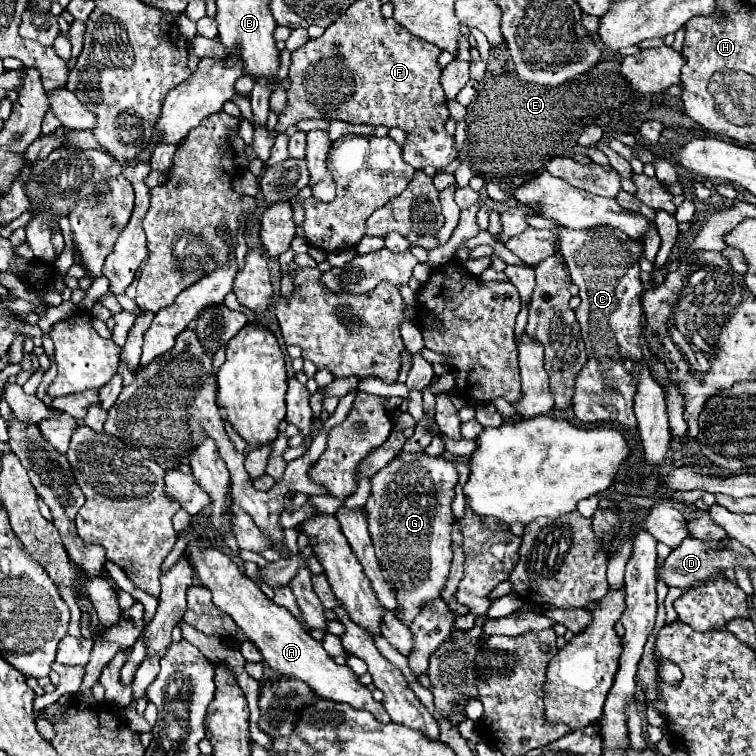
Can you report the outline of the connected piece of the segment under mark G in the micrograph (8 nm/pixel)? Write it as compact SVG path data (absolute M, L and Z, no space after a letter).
M401 452L371 478L371 484L371 494L365 504L369 534L379 562L395 584L395 596L399 600L399 612L395 616L411 626L411 620L425 604L441 598L447 584L453 556L451 498L457 484L457 470L451 462L431 458L425 452Z

